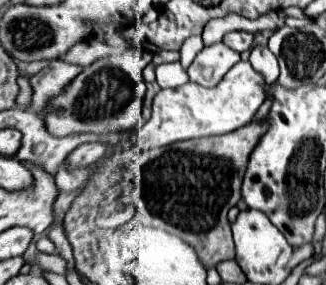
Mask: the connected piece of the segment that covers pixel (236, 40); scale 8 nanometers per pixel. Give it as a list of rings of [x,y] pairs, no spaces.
[[[229,32],[223,36],[223,44],[233,48],[235,52],[245,52],[253,46],[253,34],[249,32]]]

